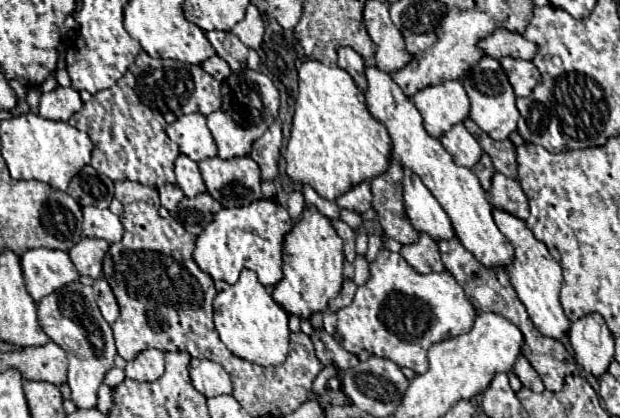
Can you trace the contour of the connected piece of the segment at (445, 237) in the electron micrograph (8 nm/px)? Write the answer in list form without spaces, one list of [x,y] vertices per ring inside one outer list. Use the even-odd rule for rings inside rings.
[[[404,167],[404,207],[416,231],[428,233],[434,241],[450,241],[456,237],[454,227],[440,203],[408,167]]]

